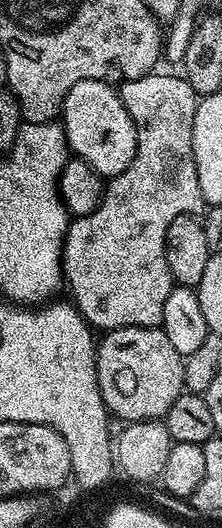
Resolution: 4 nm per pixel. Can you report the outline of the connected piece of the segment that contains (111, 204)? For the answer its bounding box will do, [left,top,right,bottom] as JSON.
[62,73,206,333]

